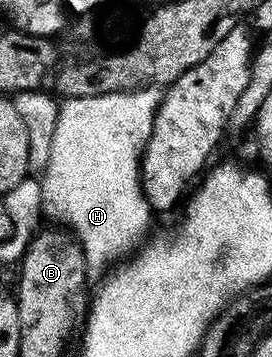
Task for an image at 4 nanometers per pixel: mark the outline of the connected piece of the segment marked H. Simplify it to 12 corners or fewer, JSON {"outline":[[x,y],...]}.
{"outline":[[160,89],[59,105],[43,210],[88,269],[148,235]]}

